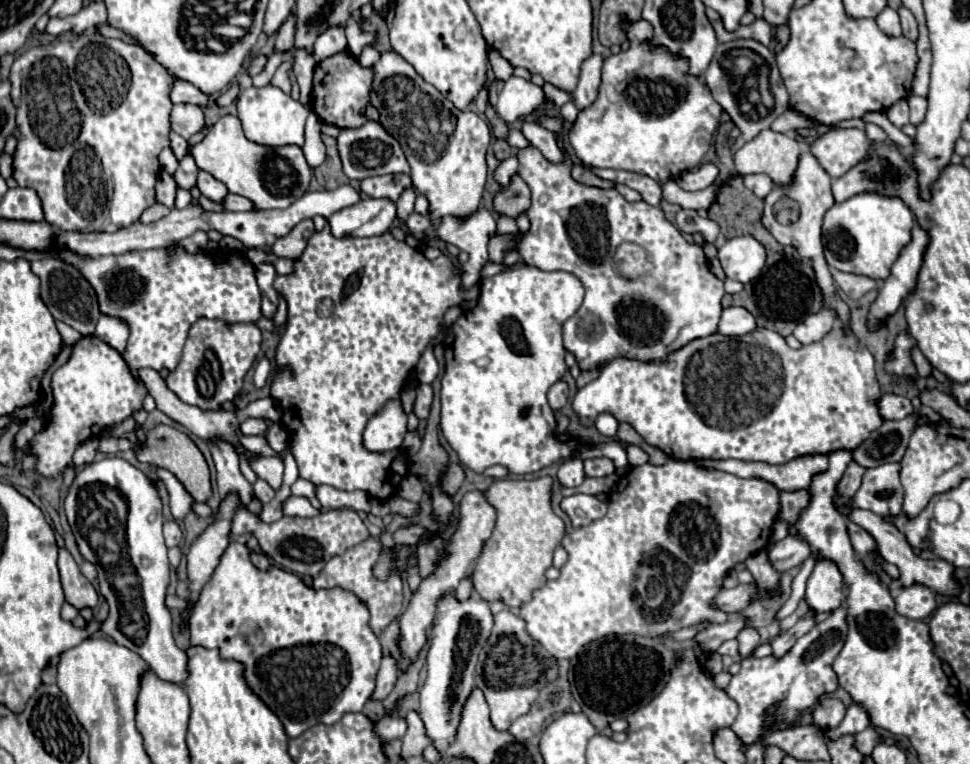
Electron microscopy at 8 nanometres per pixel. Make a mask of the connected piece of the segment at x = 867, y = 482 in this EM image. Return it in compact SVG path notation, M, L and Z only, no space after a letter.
M882 464L866 470L862 486L856 496L852 496L852 506L896 518L902 512L902 498L904 490L900 484L900 464Z

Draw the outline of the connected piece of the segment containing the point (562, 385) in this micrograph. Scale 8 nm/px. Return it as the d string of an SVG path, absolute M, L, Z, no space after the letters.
M556 382L550 390L548 390L548 404L550 404L550 408L556 412L556 410L560 410L564 404L568 402L568 386L566 386L566 382Z

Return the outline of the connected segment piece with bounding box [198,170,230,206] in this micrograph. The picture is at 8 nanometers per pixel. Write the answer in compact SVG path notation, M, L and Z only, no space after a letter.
M202 170L198 174L198 188L206 198L210 198L212 202L216 202L220 206L224 204L226 196L230 194L230 192L226 192L226 186L222 182L218 182L214 176L210 176L208 172L202 172Z

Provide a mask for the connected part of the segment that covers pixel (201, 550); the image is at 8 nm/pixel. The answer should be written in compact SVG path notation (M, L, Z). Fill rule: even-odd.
M228 496L226 500L222 500L220 512L214 516L214 524L208 526L204 534L198 536L190 546L188 578L190 578L190 590L194 600L198 598L200 588L210 580L214 568L220 562L220 556L230 544L230 522L236 506L238 506L236 496Z

